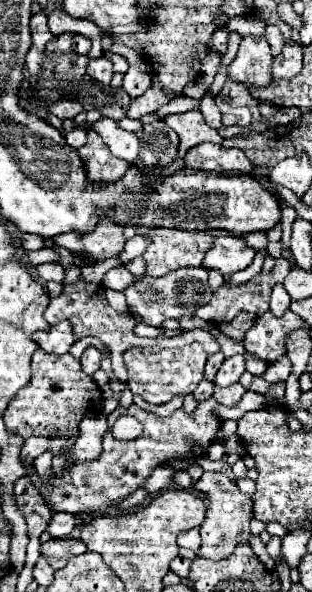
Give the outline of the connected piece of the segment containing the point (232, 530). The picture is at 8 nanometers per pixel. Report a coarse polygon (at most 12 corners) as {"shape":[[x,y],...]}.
{"shape":[[227,473],[193,487],[209,501],[199,557],[249,543],[253,501]]}

